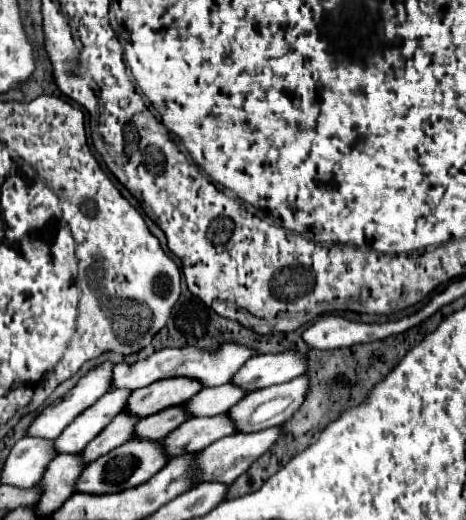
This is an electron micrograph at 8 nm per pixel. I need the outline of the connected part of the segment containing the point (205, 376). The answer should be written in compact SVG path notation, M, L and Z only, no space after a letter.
M223 343L213 351L207 351L203 347L163 347L155 351L151 357L135 363L119 363L113 369L113 389L115 387L127 387L127 389L141 389L145 385L151 385L153 381L167 379L167 377L193 377L199 379L205 387L217 387L225 381L229 383L233 379L233 373L253 357L253 349L241 343Z

